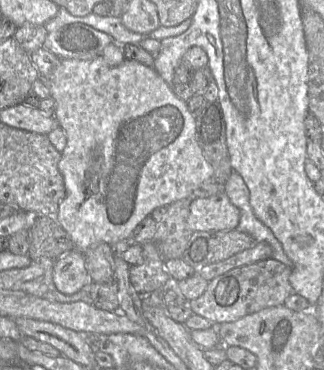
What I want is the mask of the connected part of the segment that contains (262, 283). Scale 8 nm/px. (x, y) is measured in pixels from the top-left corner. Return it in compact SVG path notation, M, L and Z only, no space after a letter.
M273 258L234 268L209 281L205 292L189 301L190 307L194 314L208 319L213 325L235 322L265 308L284 305L293 294L290 275L291 268Z

